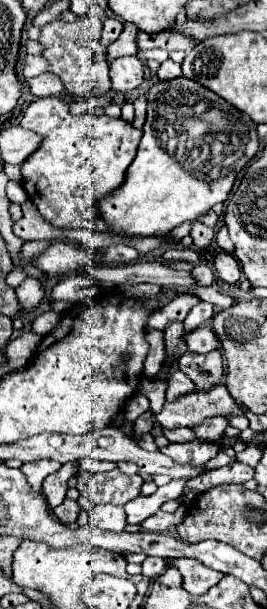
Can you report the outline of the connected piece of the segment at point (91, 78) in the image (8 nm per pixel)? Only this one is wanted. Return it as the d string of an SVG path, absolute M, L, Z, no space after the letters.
M85 16L77 22L51 22L41 28L39 42L45 44L45 58L49 60L49 72L61 76L65 88L73 96L103 96L109 90L107 74L107 48L101 44L101 20L97 16Z

